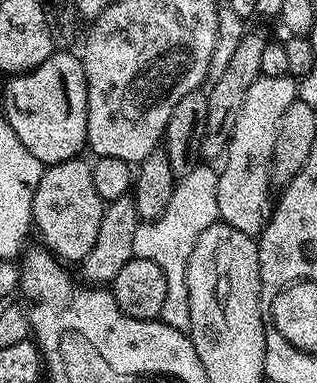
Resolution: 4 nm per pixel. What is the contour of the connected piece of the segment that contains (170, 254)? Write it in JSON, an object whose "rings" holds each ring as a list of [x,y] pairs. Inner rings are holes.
{"rings":[[[200,165],[192,173],[181,176],[174,184],[174,192],[168,200],[168,209],[160,217],[139,222],[136,238],[132,241],[135,259],[147,259],[164,269],[164,281],[168,281],[168,294],[164,297],[164,309],[160,316],[162,322],[172,325],[172,329],[189,332],[192,312],[188,310],[188,257],[196,245],[196,237],[204,233],[213,223],[219,222],[216,205],[218,171],[210,165]]]}

